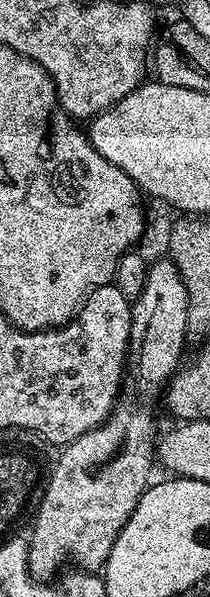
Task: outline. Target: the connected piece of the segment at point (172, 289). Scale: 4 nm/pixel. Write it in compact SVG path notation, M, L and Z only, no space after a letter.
M162 256L157 263L149 266L143 292L139 292L139 296L131 302L129 348L123 390L133 398L122 397L114 405L113 413L101 425L79 436L58 453L61 455L57 458L57 467L45 486L45 495L41 498L41 507L38 508L37 519L33 522L33 535L28 535L27 538L29 571L34 578L56 579L57 569L67 558L71 558L73 564L80 569L97 572L111 556L111 548L123 524L127 524L131 512L135 512L141 494L150 485L149 473L152 472L153 466L155 467L155 439L159 430L153 427L152 408L141 398L162 397L166 389L165 381L169 377L170 381L182 365L181 353L185 350L188 332L187 288L183 288L183 276L179 276L179 270L175 268L172 258Z

